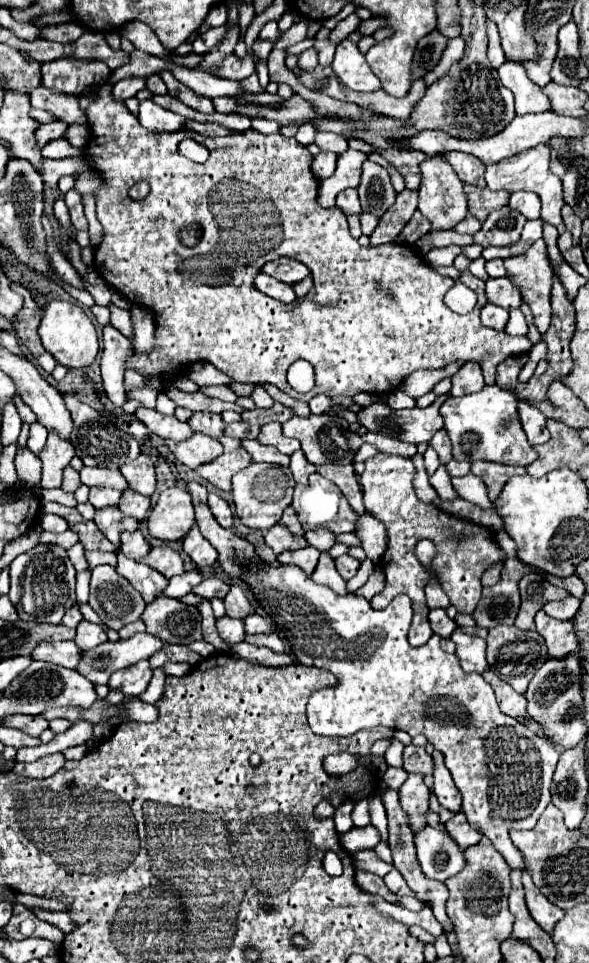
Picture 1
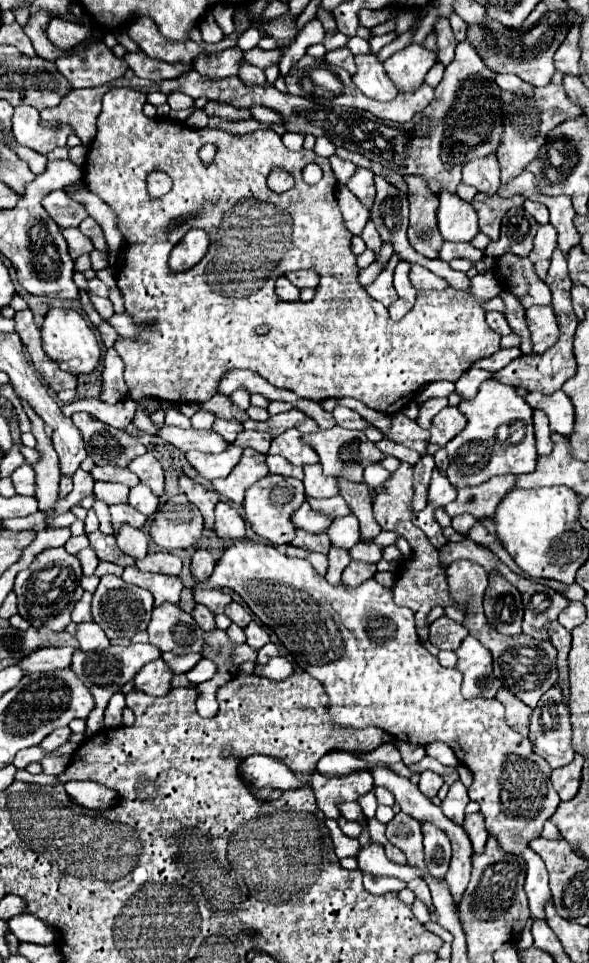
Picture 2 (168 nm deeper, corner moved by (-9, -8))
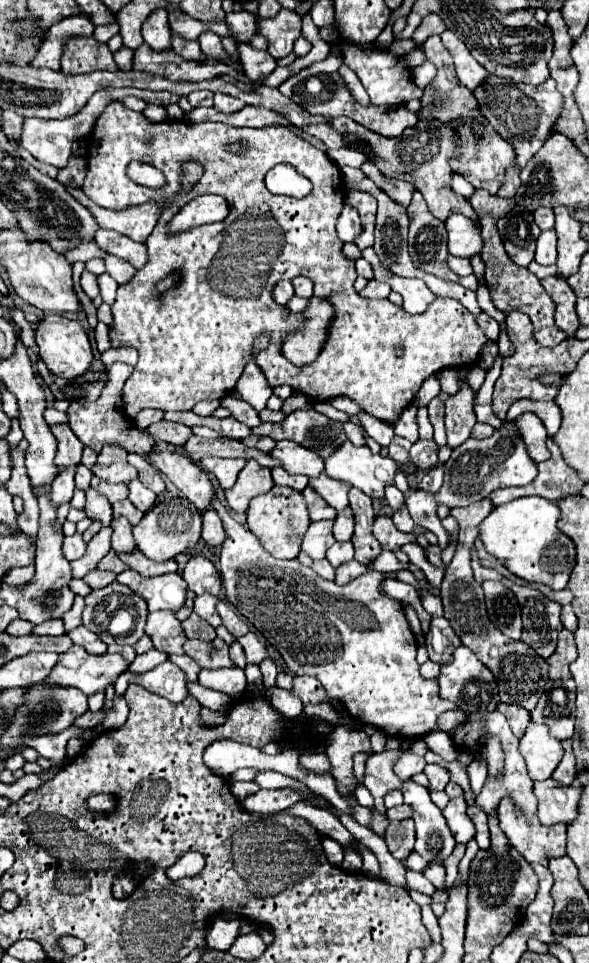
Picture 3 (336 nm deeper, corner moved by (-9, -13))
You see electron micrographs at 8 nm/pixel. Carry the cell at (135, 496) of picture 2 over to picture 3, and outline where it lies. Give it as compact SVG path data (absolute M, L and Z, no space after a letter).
M133 479L127 483L129 485L129 501L143 513L147 513L155 505L155 493L149 491L139 479Z

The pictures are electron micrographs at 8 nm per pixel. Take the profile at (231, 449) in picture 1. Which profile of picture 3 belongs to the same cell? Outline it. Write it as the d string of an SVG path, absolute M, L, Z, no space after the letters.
M255 459L247 461L247 465L241 469L237 483L225 491L227 503L233 511L245 513L249 507L249 501L255 495L261 495L273 487L271 471L267 467L261 467Z

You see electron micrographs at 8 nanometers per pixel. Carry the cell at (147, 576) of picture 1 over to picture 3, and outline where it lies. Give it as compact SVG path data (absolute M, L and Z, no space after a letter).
M127 569L117 575L117 581L121 585L127 585L139 597L143 597L149 605L149 611L159 611L159 609L177 611L185 603L187 583L177 573L145 579L137 571Z

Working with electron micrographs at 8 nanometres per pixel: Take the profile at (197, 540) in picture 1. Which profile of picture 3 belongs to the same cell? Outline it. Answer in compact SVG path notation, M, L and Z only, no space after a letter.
M193 555L189 559L183 569L183 579L195 595L201 595L205 591L209 591L211 595L219 595L221 591L221 579L215 565L201 555Z

